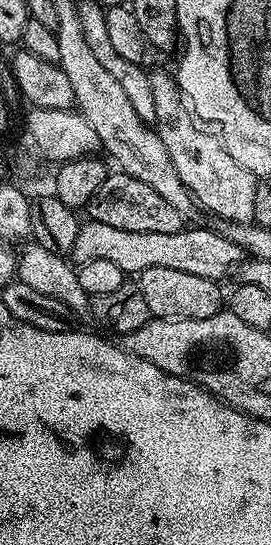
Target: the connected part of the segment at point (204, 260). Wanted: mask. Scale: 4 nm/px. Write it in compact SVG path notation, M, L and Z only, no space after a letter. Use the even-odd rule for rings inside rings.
M88 219L80 223L77 242L69 256L76 265L105 258L121 266L124 274L138 274L153 266L169 266L169 270L185 270L185 274L197 274L197 278L223 282L230 272L232 275L245 253L222 231L214 232L211 228L184 226L177 234L153 234L141 230L117 230L117 226L105 226L105 222Z

